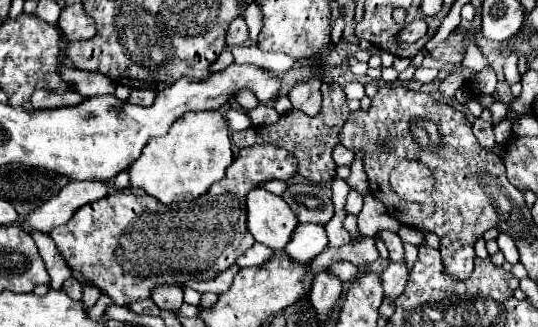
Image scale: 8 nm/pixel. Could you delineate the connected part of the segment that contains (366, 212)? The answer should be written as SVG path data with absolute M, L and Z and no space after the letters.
M371 195L365 197L365 205L361 213L357 215L357 223L359 223L359 233L369 235L369 237L375 237L375 231L379 229L389 229L395 233L401 229L401 223L389 217L385 205Z

